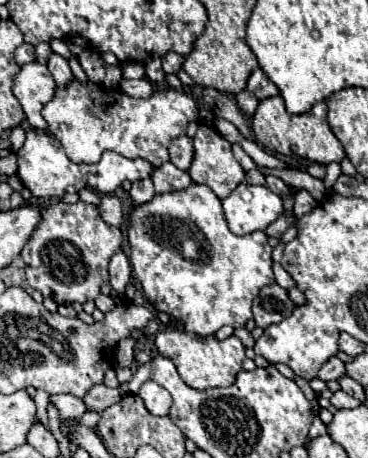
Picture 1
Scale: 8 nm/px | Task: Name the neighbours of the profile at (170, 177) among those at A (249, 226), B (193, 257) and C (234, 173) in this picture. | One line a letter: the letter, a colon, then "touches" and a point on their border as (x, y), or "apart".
A: apart
B: touches (175, 190)
C: touches (190, 176)

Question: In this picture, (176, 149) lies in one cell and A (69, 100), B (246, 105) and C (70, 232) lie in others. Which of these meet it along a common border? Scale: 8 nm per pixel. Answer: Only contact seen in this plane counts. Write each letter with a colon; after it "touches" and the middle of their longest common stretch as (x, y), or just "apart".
A: touches (170, 143)
B: apart
C: apart

